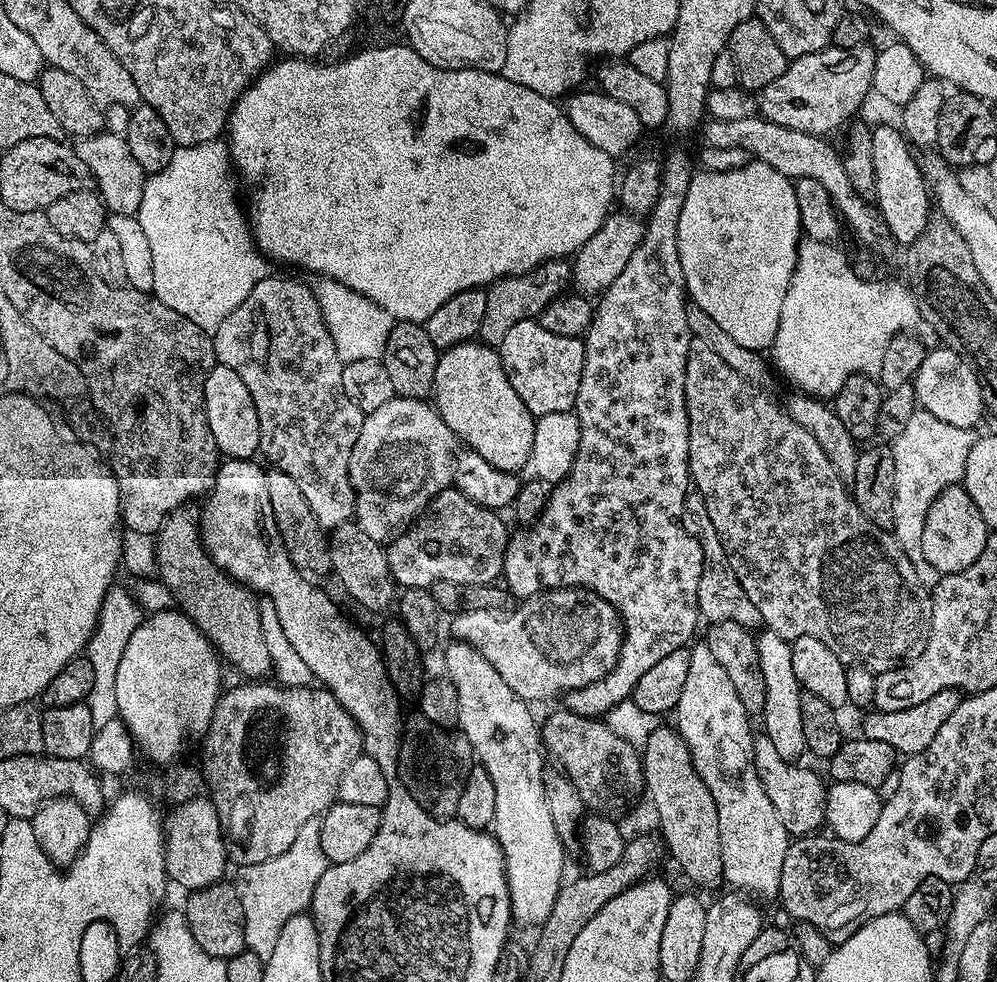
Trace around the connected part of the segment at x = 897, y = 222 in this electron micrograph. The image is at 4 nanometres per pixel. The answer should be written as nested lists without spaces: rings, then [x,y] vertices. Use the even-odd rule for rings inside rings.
[[[888,124],[875,125],[872,128],[872,158],[874,160],[874,182],[876,190],[874,193],[874,204],[879,211],[880,219],[888,228],[889,237],[897,240],[901,246],[910,245],[926,229],[930,219],[928,204],[930,208],[930,189],[928,181],[924,179],[924,173],[918,160],[912,157],[913,145],[908,143],[907,136],[899,127],[891,128]]]

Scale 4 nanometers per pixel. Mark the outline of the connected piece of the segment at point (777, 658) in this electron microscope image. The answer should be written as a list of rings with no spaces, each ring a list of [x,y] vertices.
[[[764,630],[756,636],[756,649],[764,683],[763,735],[768,736],[770,742],[774,742],[774,750],[778,750],[778,755],[782,759],[789,762],[799,761],[799,756],[805,755],[806,749],[802,734],[802,702],[800,701],[802,689],[798,678],[794,678],[794,670],[790,662],[792,645],[778,634]]]

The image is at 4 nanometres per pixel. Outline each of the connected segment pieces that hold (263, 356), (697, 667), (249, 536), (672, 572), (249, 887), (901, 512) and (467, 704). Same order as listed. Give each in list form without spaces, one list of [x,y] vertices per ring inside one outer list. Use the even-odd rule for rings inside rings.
[[[276,274],[262,278],[258,282],[258,286],[254,286],[254,290],[250,290],[250,294],[246,294],[242,306],[234,309],[224,319],[222,326],[216,328],[212,336],[212,345],[216,351],[217,361],[230,366],[230,370],[234,370],[234,374],[238,374],[238,378],[242,378],[242,382],[246,382],[246,390],[250,390],[250,398],[254,398],[254,410],[258,410],[258,430],[260,431],[262,456],[265,456],[272,463],[275,471],[285,472],[290,474],[290,478],[294,478],[298,490],[302,490],[306,503],[310,505],[310,510],[321,528],[331,530],[340,523],[351,521],[356,514],[356,495],[354,494],[354,486],[350,482],[350,454],[354,450],[354,442],[358,442],[358,434],[362,434],[362,422],[366,413],[354,401],[346,398],[346,390],[342,390],[342,370],[345,365],[338,358],[338,350],[334,350],[334,338],[330,338],[330,330],[322,318],[322,310],[316,301],[315,291],[309,285],[307,288],[300,280],[287,280],[286,277],[276,276]]]
[[[708,643],[695,644],[690,648],[686,687],[674,709],[674,727],[686,742],[694,770],[706,782],[714,806],[718,806],[724,884],[757,901],[775,901],[780,895],[782,862],[786,862],[790,837],[786,826],[782,826],[782,818],[778,818],[778,810],[766,798],[766,790],[762,790],[756,773],[750,713],[742,706],[742,698],[738,698],[726,670],[710,654]]]
[[[225,459],[216,469],[216,481],[203,501],[204,509],[198,512],[200,525],[200,543],[203,544],[208,557],[222,569],[227,576],[232,576],[240,584],[251,588],[253,593],[263,594],[270,602],[274,602],[274,610],[278,613],[278,622],[282,622],[290,646],[298,650],[302,662],[310,666],[317,681],[327,688],[330,694],[352,716],[353,722],[360,727],[360,736],[364,740],[363,755],[374,758],[389,782],[398,776],[398,761],[400,759],[400,724],[401,697],[396,695],[394,686],[388,677],[384,665],[384,657],[377,645],[360,628],[355,628],[346,617],[340,613],[340,608],[320,588],[311,584],[305,573],[290,562],[290,554],[286,554],[286,546],[278,534],[278,526],[274,522],[274,514],[270,507],[270,494],[266,491],[268,472],[256,465],[255,459],[233,460]]]
[[[672,152],[668,156],[668,161],[665,159],[663,161],[662,167],[660,169],[660,193],[658,194],[658,202],[654,202],[652,211],[647,213],[646,223],[644,224],[644,237],[641,238],[640,245],[637,249],[630,254],[630,260],[626,263],[625,269],[618,274],[618,278],[614,279],[612,285],[602,292],[599,297],[598,303],[595,305],[594,311],[592,313],[592,325],[588,327],[587,332],[584,333],[582,339],[584,341],[584,361],[582,362],[582,382],[578,382],[578,398],[576,399],[575,413],[578,418],[578,426],[580,427],[580,437],[578,438],[578,454],[574,458],[574,466],[570,470],[570,474],[564,480],[560,481],[559,484],[555,485],[551,489],[552,492],[548,496],[548,501],[544,504],[544,509],[540,512],[540,517],[536,520],[536,525],[533,528],[524,528],[521,532],[513,531],[508,537],[508,545],[506,546],[506,558],[504,559],[504,570],[502,573],[503,583],[506,585],[509,592],[512,593],[513,597],[516,598],[527,598],[529,596],[535,596],[545,590],[551,590],[554,588],[589,588],[590,591],[596,592],[602,598],[606,598],[606,602],[610,602],[616,607],[616,613],[620,616],[620,623],[622,625],[622,631],[624,634],[624,641],[620,647],[620,653],[618,654],[618,662],[608,671],[606,676],[603,676],[598,682],[590,682],[590,686],[582,686],[581,688],[575,688],[573,692],[565,692],[562,696],[562,701],[564,700],[563,707],[567,711],[578,714],[579,716],[591,716],[593,718],[604,718],[607,717],[608,712],[614,706],[621,704],[623,700],[629,699],[631,697],[634,686],[638,686],[638,678],[642,678],[642,674],[646,674],[646,670],[651,670],[654,665],[661,660],[661,658],[666,658],[666,654],[674,654],[674,650],[685,647],[693,639],[692,635],[696,632],[696,623],[701,623],[702,617],[700,614],[700,607],[698,606],[698,582],[702,578],[702,570],[704,569],[704,555],[702,554],[702,546],[697,542],[691,534],[684,528],[684,523],[680,520],[682,518],[682,510],[684,509],[684,503],[688,497],[690,491],[690,477],[688,474],[688,439],[690,438],[690,430],[688,429],[688,415],[686,414],[686,358],[688,357],[688,351],[690,350],[690,342],[694,339],[690,326],[688,325],[688,306],[690,303],[689,297],[686,295],[686,289],[684,286],[684,275],[682,274],[682,262],[678,258],[678,214],[682,214],[682,206],[686,202],[686,190],[690,186],[694,175],[694,167],[688,161],[688,156],[684,152]]]
[[[314,819],[298,830],[298,838],[290,842],[290,850],[282,850],[278,858],[246,864],[239,869],[240,877],[235,877],[234,883],[242,902],[244,946],[247,951],[263,961],[274,954],[274,945],[278,943],[278,934],[282,934],[282,926],[286,926],[290,918],[309,911],[314,886],[318,886],[318,878],[322,878],[328,866],[320,841],[320,821]]]
[[[918,410],[906,422],[902,434],[891,441],[894,454],[894,522],[891,533],[906,550],[919,550],[922,530],[926,528],[926,514],[944,488],[956,486],[964,479],[966,458],[974,446],[977,433],[970,428],[950,426],[934,414]]]
[[[463,642],[453,643],[453,648],[448,648],[444,652],[444,668],[450,675],[450,683],[454,686],[456,693],[460,696],[460,714],[458,717],[458,728],[463,735],[467,736],[475,759],[482,762],[482,766],[492,775],[494,782],[494,835],[500,841],[500,849],[504,855],[504,865],[506,866],[506,878],[508,879],[508,889],[510,890],[510,902],[512,903],[512,918],[517,925],[533,924],[539,925],[548,916],[550,910],[554,910],[554,898],[558,898],[560,893],[559,885],[565,883],[564,876],[564,858],[566,859],[566,851],[563,843],[558,836],[558,830],[555,829],[553,815],[549,814],[549,803],[546,800],[545,787],[541,784],[545,773],[540,770],[540,756],[542,757],[542,732],[539,727],[532,728],[532,716],[527,712],[529,705],[521,696],[516,696],[514,690],[510,690],[506,686],[506,682],[502,682],[502,674],[498,674],[498,670],[494,670],[494,666],[490,666],[490,662],[486,662],[486,658],[482,658],[482,654],[478,654],[478,650],[474,650],[474,646]]]

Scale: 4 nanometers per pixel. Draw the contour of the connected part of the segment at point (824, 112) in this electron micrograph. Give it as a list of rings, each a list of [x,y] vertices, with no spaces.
[[[831,44],[821,51],[793,57],[783,74],[770,82],[770,85],[758,94],[758,110],[761,117],[780,126],[821,136],[829,135],[828,132],[840,126],[845,127],[861,108],[868,92],[870,94],[873,89],[874,62],[877,51],[869,46],[863,44],[858,47],[838,47]]]

